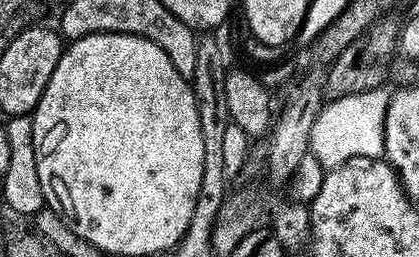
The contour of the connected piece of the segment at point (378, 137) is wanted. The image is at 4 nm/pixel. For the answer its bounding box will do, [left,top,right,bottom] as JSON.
[310,88,390,171]

